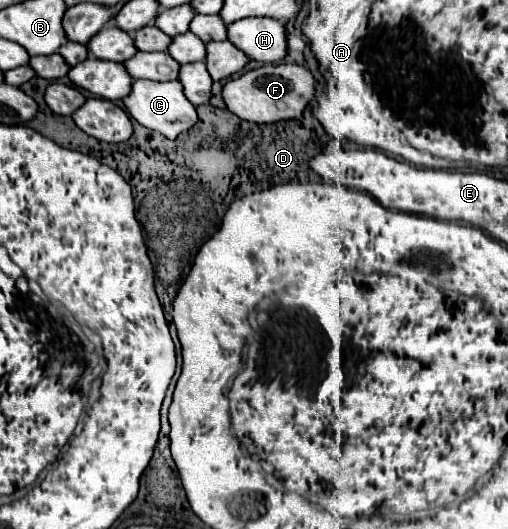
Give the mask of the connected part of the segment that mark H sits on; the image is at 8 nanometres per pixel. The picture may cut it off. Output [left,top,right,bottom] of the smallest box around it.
[227,17,287,63]

